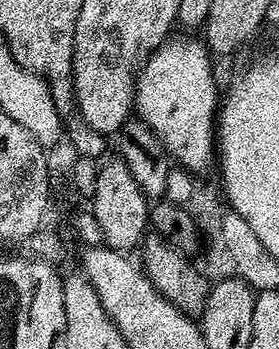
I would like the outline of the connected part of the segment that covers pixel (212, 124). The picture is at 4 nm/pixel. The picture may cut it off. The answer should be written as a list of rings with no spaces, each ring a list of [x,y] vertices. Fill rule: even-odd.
[[[187,34],[184,40],[168,38],[163,45],[152,52],[144,63],[135,81],[134,111],[138,119],[151,127],[152,132],[159,137],[168,153],[183,168],[192,174],[203,172],[211,164],[211,159],[217,156],[217,109],[221,104],[221,92],[215,89],[215,72],[211,69],[213,56],[208,51],[202,39],[194,40],[194,35]]]

